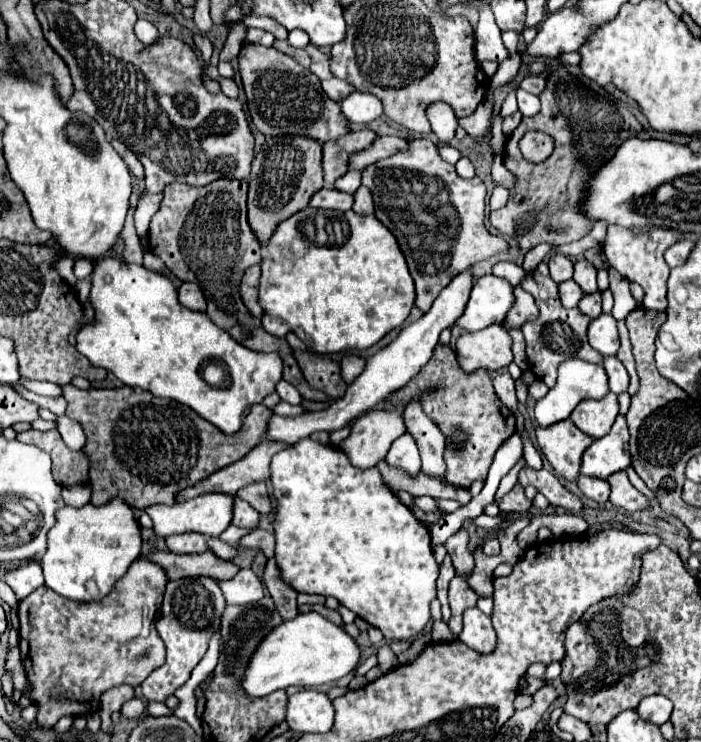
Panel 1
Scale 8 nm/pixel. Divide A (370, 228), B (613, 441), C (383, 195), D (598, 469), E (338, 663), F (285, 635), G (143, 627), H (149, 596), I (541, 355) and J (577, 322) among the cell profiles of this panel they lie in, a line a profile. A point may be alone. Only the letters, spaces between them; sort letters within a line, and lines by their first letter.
A
B D
C
E F
G H
I J

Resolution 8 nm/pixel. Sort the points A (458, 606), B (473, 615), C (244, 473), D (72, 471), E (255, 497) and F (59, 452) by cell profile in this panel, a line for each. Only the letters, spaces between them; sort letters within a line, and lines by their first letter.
A
B
C
D F
E

